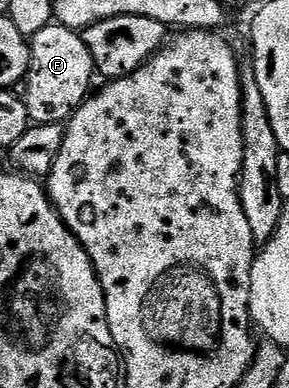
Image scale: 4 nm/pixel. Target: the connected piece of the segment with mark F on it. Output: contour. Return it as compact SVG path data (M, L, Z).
M59 24L40 28L40 32L29 39L29 44L30 73L24 82L24 97L30 121L39 126L65 123L91 93L90 81L96 78L92 56L79 31Z

